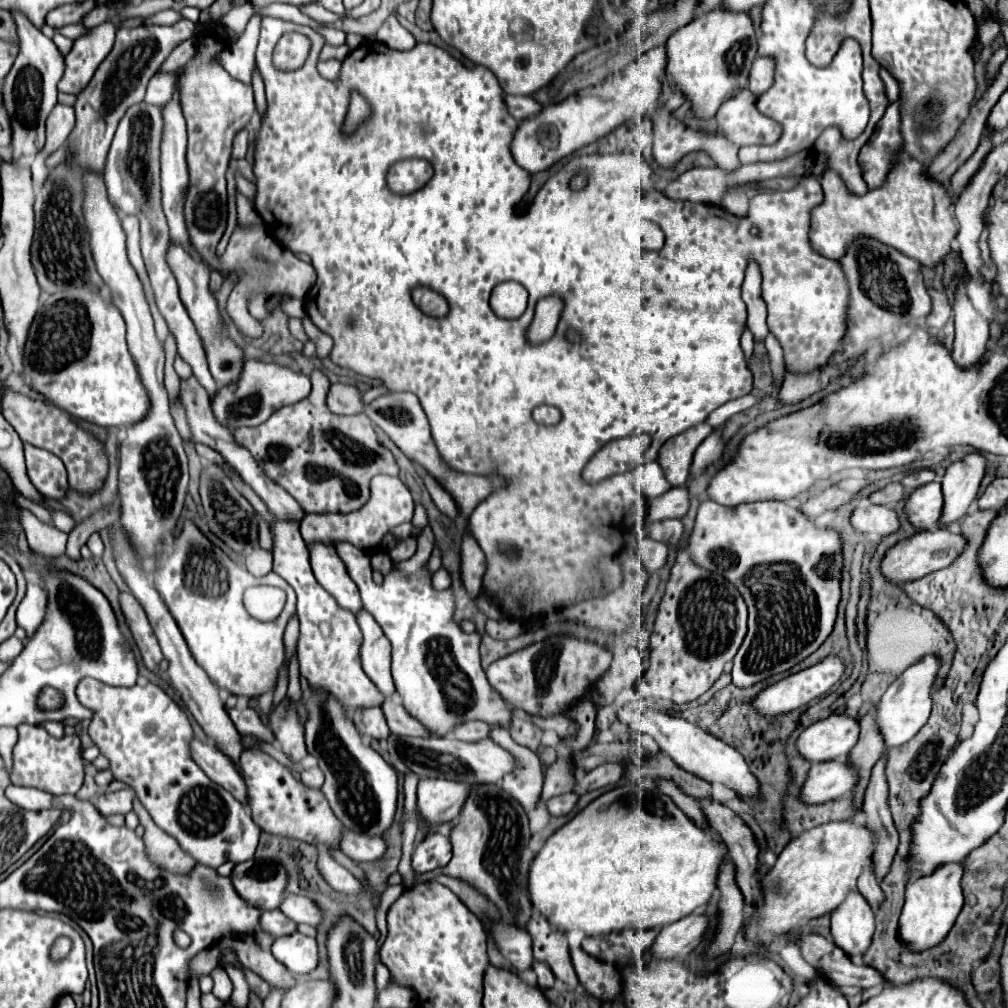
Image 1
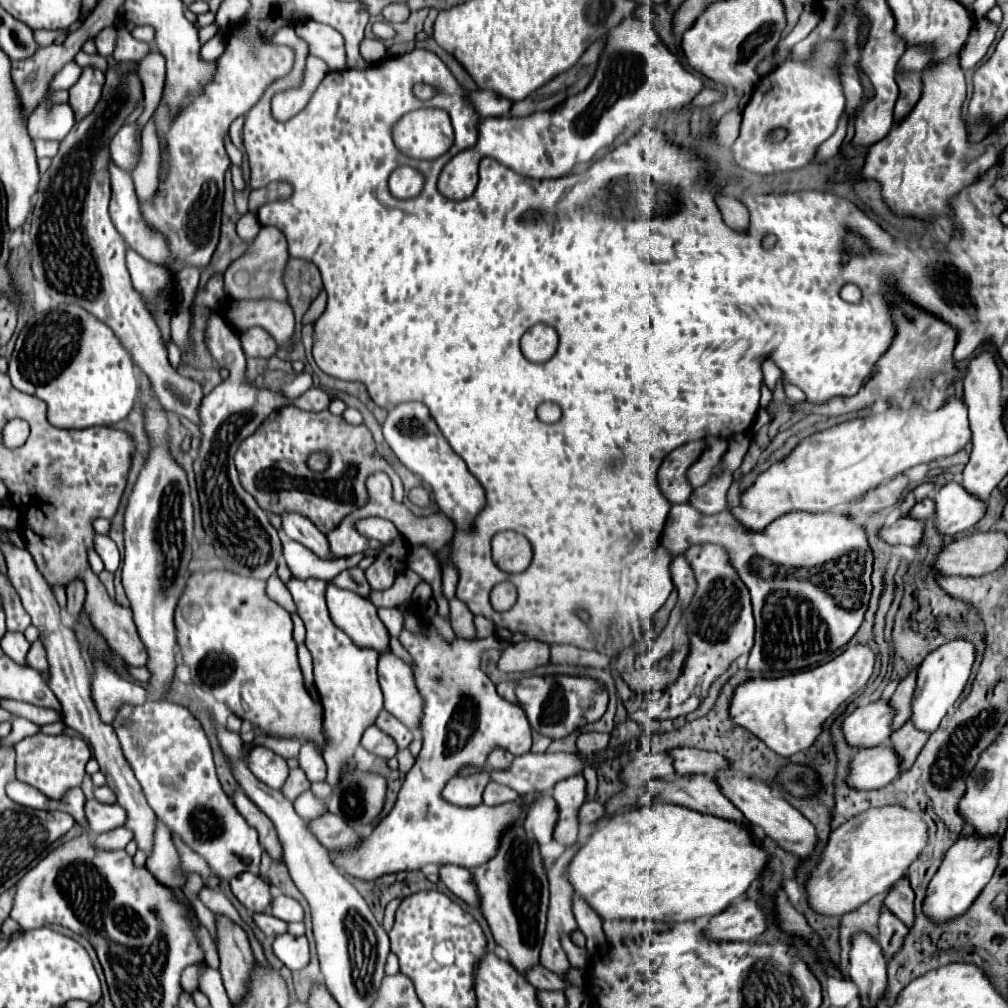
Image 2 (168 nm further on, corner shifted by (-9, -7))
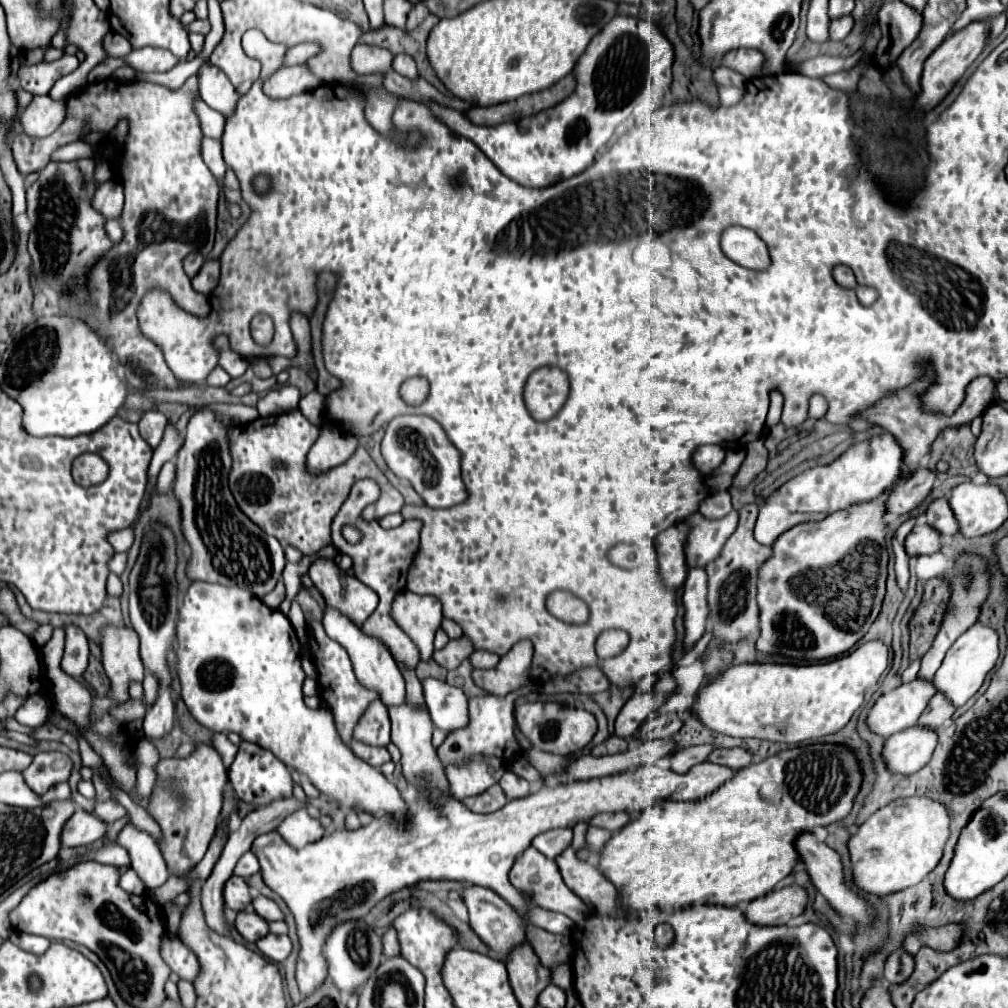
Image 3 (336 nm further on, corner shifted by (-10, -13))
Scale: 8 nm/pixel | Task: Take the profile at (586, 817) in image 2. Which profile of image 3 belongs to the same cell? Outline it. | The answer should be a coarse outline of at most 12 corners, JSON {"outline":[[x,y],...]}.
{"outline":[[600,813],[590,825],[614,831],[622,829],[630,817],[626,813]]}

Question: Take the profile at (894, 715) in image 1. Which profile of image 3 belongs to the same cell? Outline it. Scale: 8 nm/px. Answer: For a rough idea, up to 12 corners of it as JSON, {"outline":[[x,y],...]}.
{"outline":[[972,625],[948,649],[934,685],[964,705],[998,659],[992,627]]}

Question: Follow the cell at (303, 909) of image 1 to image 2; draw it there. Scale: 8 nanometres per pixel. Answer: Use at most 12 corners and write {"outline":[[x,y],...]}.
{"outline":[[285,895],[273,899],[271,913],[287,923],[303,921],[301,905]]}

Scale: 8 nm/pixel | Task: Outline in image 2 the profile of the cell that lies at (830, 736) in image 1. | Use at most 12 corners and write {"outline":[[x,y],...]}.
{"outline":[[889,699],[857,707],[843,723],[847,743],[875,747],[893,729]]}

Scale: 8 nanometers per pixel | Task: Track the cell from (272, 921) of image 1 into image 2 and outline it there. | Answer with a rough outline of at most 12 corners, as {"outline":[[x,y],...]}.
{"outline":[[271,913],[253,915],[253,921],[265,933],[275,939],[287,931],[287,923]]}

